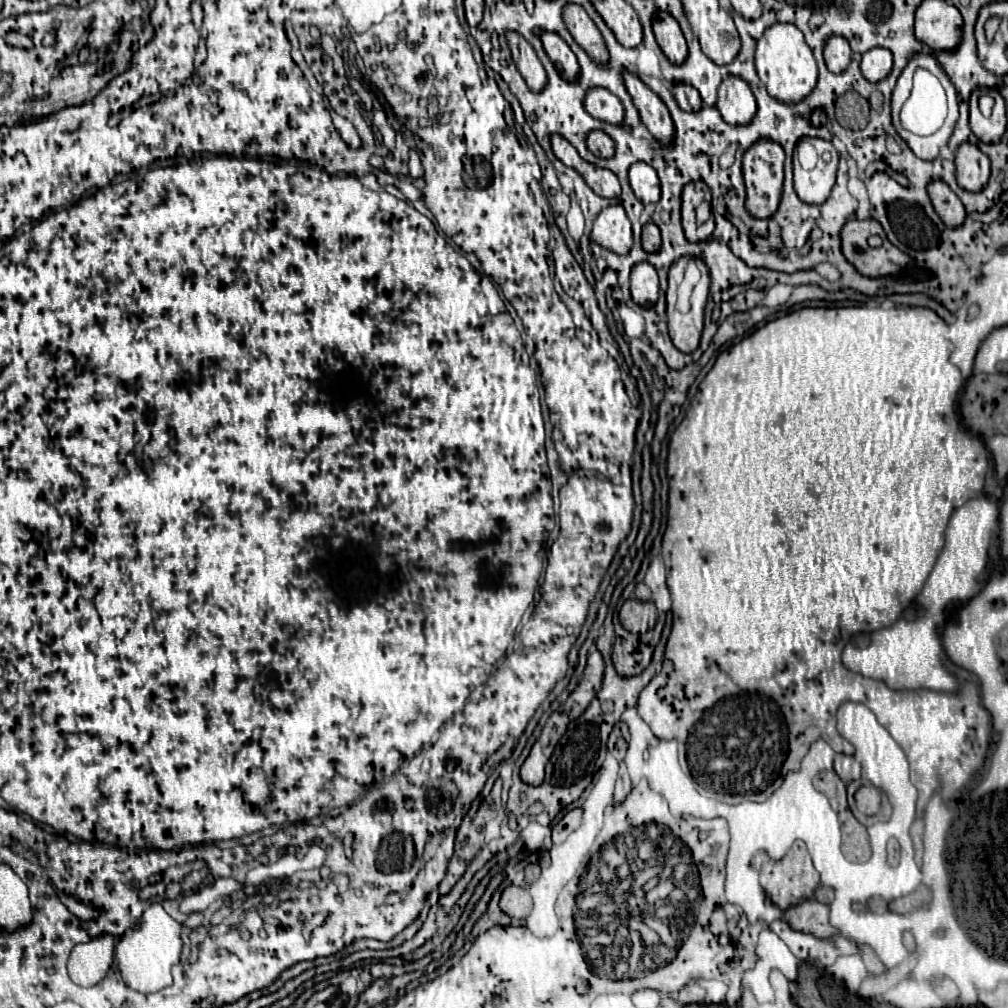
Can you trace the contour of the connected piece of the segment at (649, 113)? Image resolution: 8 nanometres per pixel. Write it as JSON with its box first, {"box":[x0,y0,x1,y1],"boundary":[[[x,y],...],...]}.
{"box":[624,71,674,147],"boundary":[[[624,71],[624,83],[628,93],[634,99],[634,105],[640,111],[640,117],[646,129],[654,135],[658,143],[662,143],[664,147],[670,147],[670,143],[674,143],[674,121],[666,105],[636,75],[630,75],[628,71]]]}

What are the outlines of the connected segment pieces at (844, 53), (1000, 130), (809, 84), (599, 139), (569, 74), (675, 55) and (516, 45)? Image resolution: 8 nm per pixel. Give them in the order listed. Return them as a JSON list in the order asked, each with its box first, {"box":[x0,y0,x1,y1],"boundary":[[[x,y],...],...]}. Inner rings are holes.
[{"box":[824,35,852,73],"boundary":[[[838,35],[830,37],[824,47],[824,59],[826,59],[826,67],[832,73],[842,73],[852,61],[852,51],[850,51],[850,45],[846,43],[846,39],[842,39]]]},{"box":[970,89,1006,143],"boundary":[[[976,89],[972,93],[972,97],[970,97],[970,127],[982,143],[998,143],[998,139],[1002,139],[1002,135],[1006,131],[1006,105],[998,91]],[[986,93],[996,99],[996,105],[994,105],[994,111],[990,117],[984,117],[978,109],[978,99]]]},{"box":[756,23,818,103],"boundary":[[[774,23],[768,27],[756,47],[756,71],[766,85],[770,97],[780,103],[798,103],[816,87],[818,67],[816,59],[804,41],[804,35],[792,23]]]},{"box":[588,131,614,159],"boundary":[[[592,131],[588,135],[588,149],[602,159],[610,159],[614,155],[614,141],[604,131]]]},{"box":[542,33,578,79],"boundary":[[[542,33],[542,43],[544,43],[544,49],[546,49],[548,57],[552,59],[556,71],[564,79],[576,79],[578,77],[578,59],[572,53],[572,49],[566,45],[566,41],[554,33]]]},{"box":[654,13,688,65],"boundary":[[[660,13],[654,19],[654,35],[662,53],[668,57],[668,61],[672,65],[682,65],[688,55],[686,39],[680,31],[678,21],[670,13]]]},{"box":[506,33,546,91],"boundary":[[[506,33],[506,39],[512,51],[512,59],[530,91],[542,91],[542,87],[546,87],[546,71],[530,43],[526,43],[526,39],[518,33]]]}]

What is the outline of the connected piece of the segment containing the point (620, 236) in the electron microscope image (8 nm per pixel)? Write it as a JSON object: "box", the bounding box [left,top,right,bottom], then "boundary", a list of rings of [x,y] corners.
{"box":[590,205,632,255],"boundary":[[[610,205],[602,209],[600,215],[594,219],[590,237],[604,249],[626,255],[626,251],[630,251],[632,247],[632,227],[624,209],[620,205]]]}

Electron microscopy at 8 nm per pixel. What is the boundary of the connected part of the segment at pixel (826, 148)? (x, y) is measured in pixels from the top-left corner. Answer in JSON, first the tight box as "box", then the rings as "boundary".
{"box":[794,139,838,203],"boundary":[[[808,139],[810,145],[818,151],[818,163],[814,169],[806,171],[800,167],[798,159],[794,161],[794,189],[802,203],[824,203],[836,181],[838,151],[830,141]]]}

